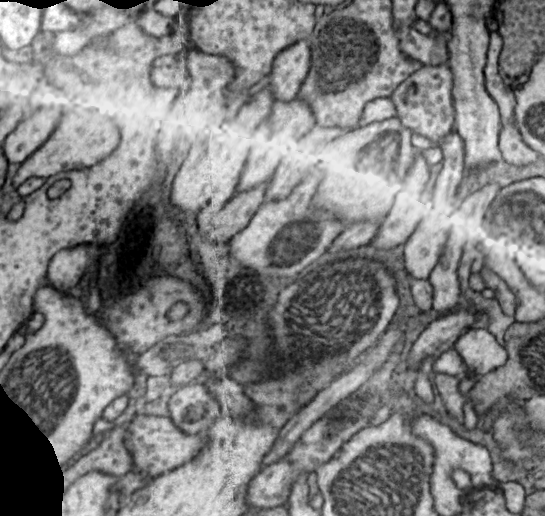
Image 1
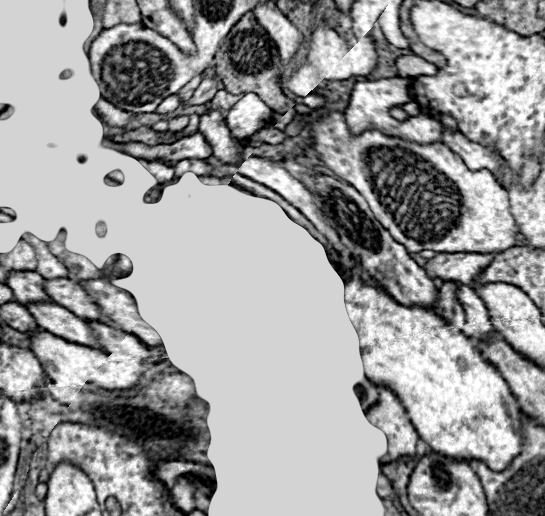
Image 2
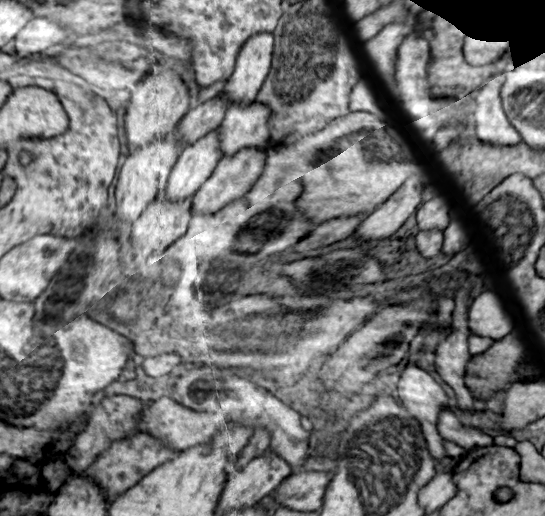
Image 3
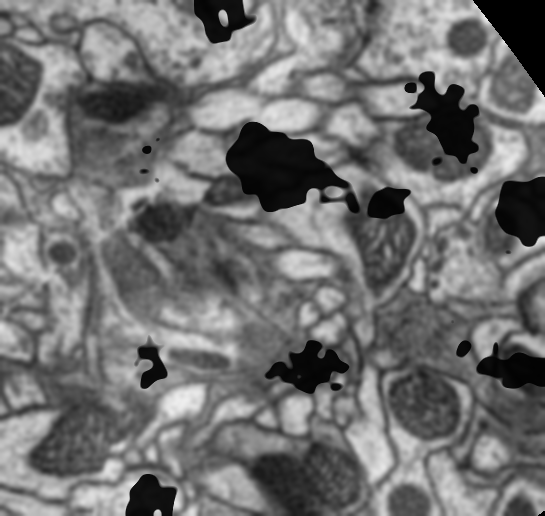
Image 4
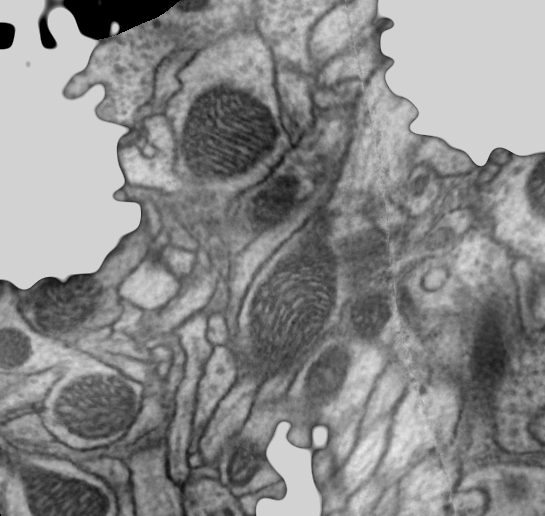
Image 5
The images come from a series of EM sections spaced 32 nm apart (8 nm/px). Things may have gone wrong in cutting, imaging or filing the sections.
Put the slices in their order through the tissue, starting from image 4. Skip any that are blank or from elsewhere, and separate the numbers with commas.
4, 3, 1, 5, 2

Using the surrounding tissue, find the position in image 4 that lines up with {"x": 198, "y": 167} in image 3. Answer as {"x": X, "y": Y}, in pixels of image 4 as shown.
{"x": 297, "y": 118}

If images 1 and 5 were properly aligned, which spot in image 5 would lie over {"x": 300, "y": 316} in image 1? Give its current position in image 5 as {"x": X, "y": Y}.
{"x": 319, "y": 298}

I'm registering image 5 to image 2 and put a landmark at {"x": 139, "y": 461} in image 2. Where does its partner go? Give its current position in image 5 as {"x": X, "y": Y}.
{"x": 526, "y": 357}

